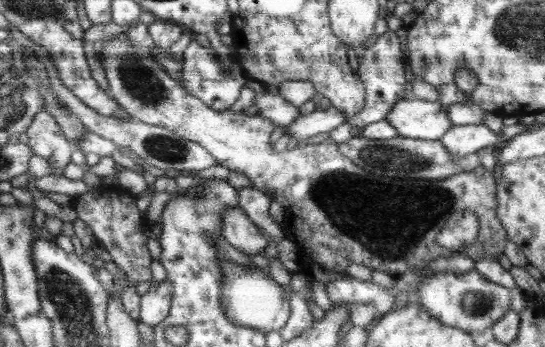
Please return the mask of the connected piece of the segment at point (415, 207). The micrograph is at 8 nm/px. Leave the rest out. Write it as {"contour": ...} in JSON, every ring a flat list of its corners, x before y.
{"contour":[[123,32,108,41,102,41,100,55,111,97,130,114,130,117,152,126,164,127,185,139,199,143,216,158,218,164,230,170,244,172,252,180,252,187,270,195,271,201,281,203,290,215,283,224,284,235,298,245,304,264,318,264,338,274,345,272,349,263,365,265,371,271,382,271,396,277,408,271,417,272,426,268,437,257,455,254,450,248,440,246,436,242,436,235,450,215,458,211,468,211,478,217,478,236,474,243,466,246,464,252,470,253,477,260,490,258,500,261,508,237,506,229,496,217,496,180,493,172,482,165,474,171,464,171,452,175,451,178,407,180,381,177,363,170,361,166,340,154,336,141,331,138,314,144,280,145,278,137,282,135,285,127,260,114,245,115,242,111,232,110,224,113,214,111,196,96,190,95,182,83,170,77,168,72,164,72,164,68,152,58,148,48,134,46,128,39]]}

